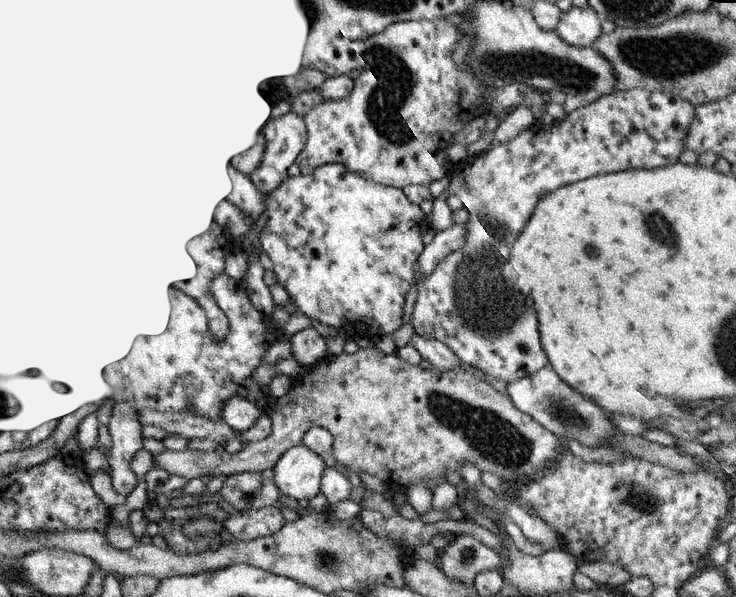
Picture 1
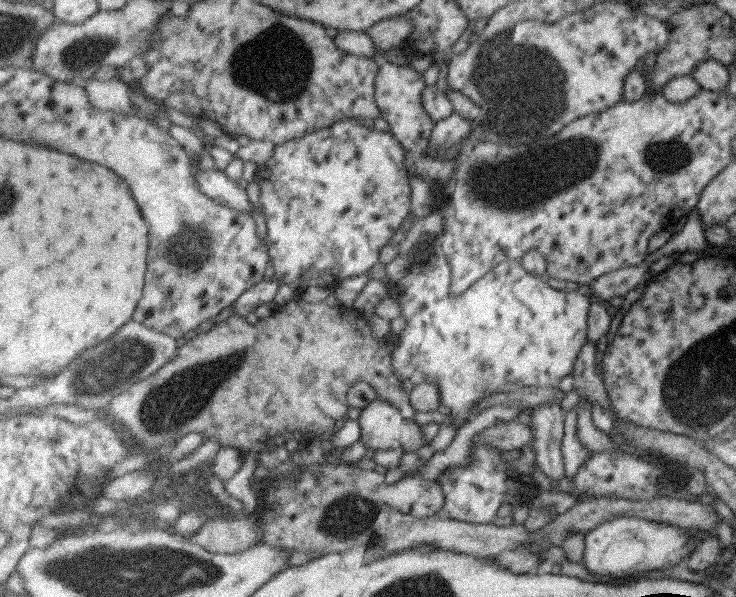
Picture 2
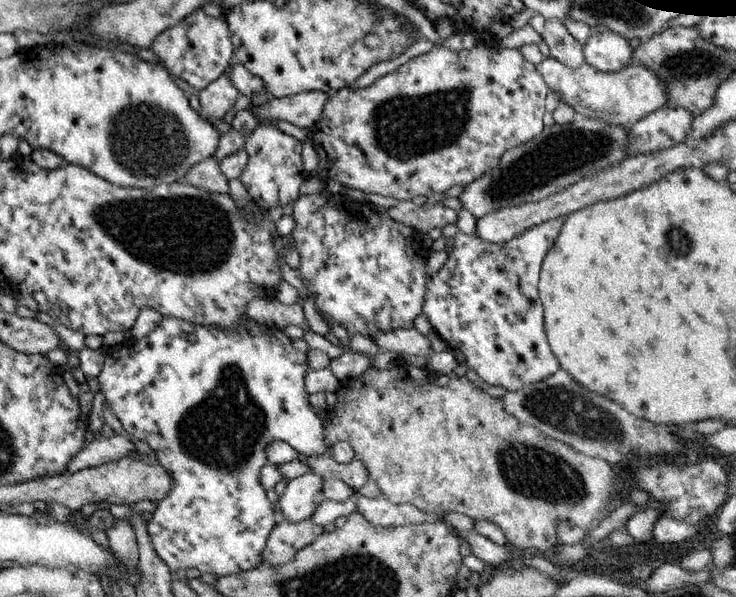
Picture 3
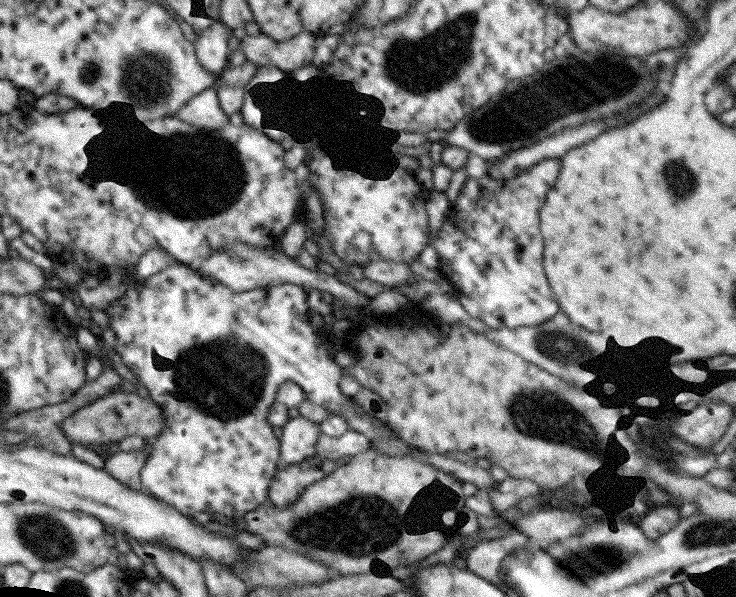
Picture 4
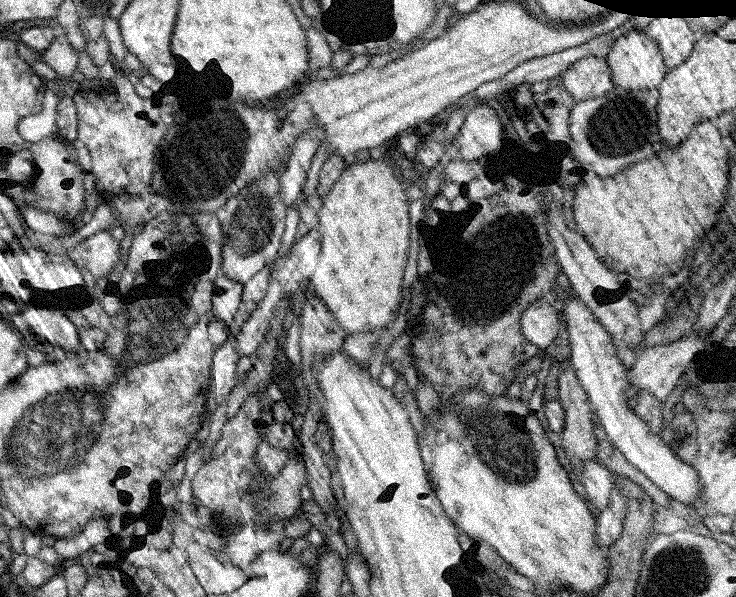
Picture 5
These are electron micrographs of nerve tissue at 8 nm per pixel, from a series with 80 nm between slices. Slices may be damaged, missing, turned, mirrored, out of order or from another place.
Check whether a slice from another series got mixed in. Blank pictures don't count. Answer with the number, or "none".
5

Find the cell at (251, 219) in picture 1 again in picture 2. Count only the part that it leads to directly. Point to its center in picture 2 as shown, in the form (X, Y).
(452, 132)

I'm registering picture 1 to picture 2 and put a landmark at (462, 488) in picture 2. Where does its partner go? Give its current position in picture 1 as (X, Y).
(206, 511)

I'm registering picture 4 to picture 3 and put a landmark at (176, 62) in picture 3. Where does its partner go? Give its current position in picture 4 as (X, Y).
(179, 1)

